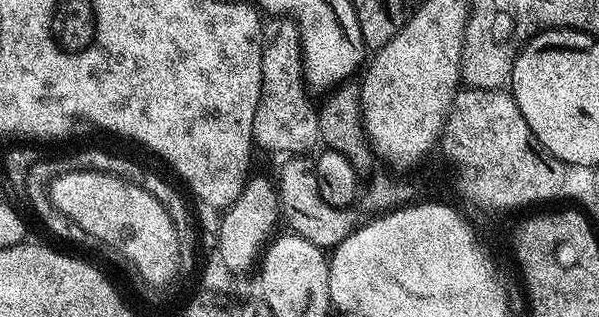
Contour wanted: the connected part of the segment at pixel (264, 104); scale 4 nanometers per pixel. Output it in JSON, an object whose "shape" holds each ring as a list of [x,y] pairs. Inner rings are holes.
{"shape":[[[274,16],[263,25],[260,76],[262,91],[252,120],[254,146],[275,150],[281,156],[302,156],[319,145],[318,110],[306,100],[302,77],[302,42],[298,28],[290,19]]]}

